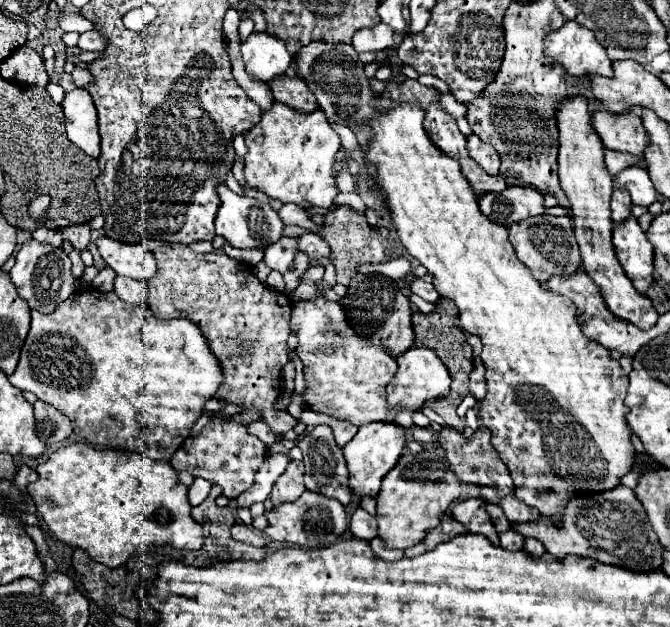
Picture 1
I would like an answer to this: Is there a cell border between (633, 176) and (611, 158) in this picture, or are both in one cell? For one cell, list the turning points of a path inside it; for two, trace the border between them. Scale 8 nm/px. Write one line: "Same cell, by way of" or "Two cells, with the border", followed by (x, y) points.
Two cells, with the border (613, 176), (618, 175), (618, 173), (621, 173), (624, 169), (627, 169), (628, 167), (639, 166)

